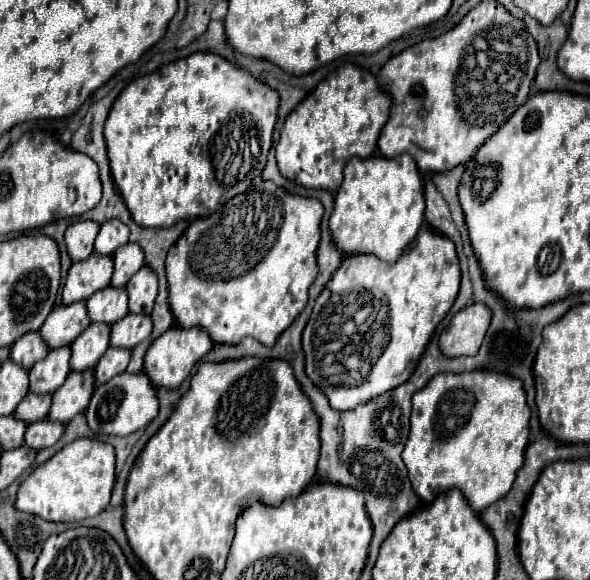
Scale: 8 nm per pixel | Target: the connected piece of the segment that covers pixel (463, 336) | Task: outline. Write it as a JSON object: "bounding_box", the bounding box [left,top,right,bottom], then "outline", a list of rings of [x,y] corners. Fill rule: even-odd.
{"bounding_box":[440,302,490,356],"outline":[[[474,302],[456,312],[448,330],[440,336],[440,350],[446,356],[474,356],[478,352],[486,328],[490,326],[490,308],[482,302]]]}

